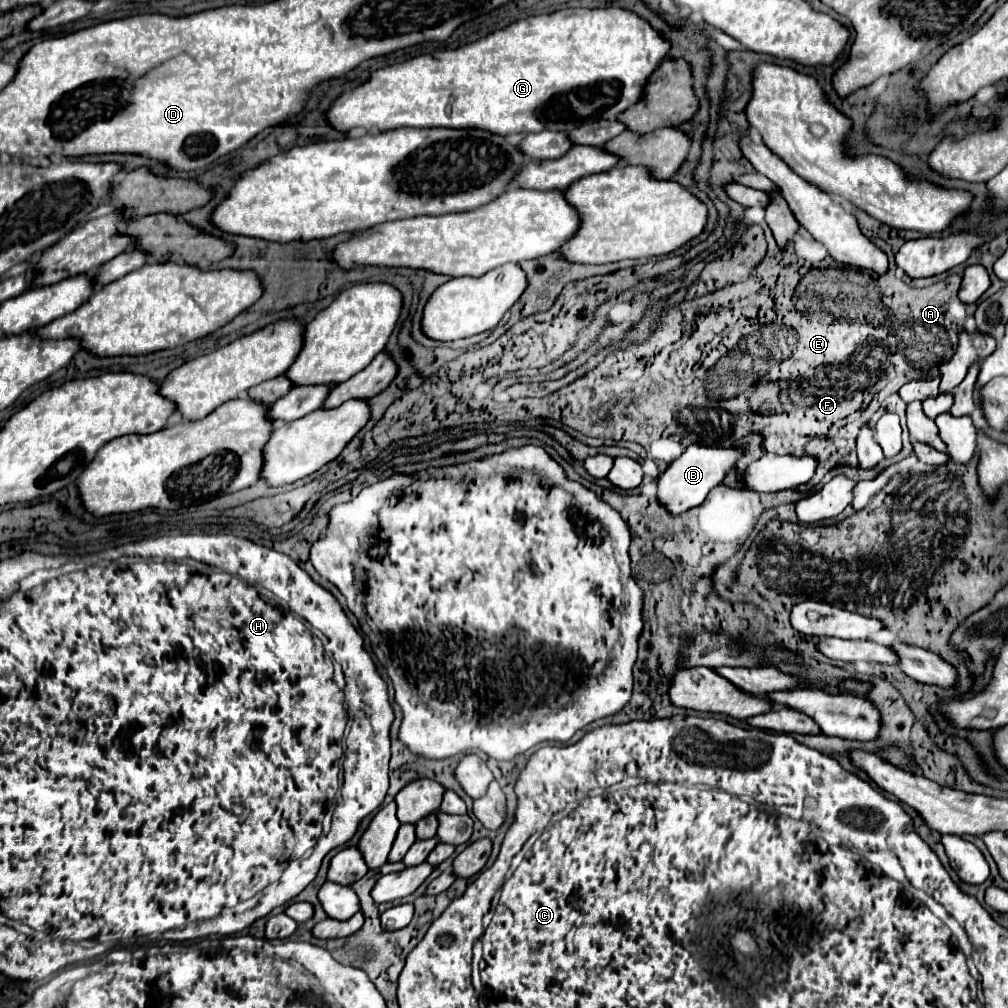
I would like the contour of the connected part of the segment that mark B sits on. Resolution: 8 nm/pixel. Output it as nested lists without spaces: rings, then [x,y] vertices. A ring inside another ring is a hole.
[[[690,445],[676,461],[668,465],[664,473],[658,477],[658,491],[656,499],[658,505],[664,507],[670,515],[680,515],[688,511],[690,507],[700,505],[710,489],[714,489],[718,483],[722,483],[726,469],[734,465],[734,461],[742,455],[740,449],[720,449],[720,447],[702,447],[702,445]]]

